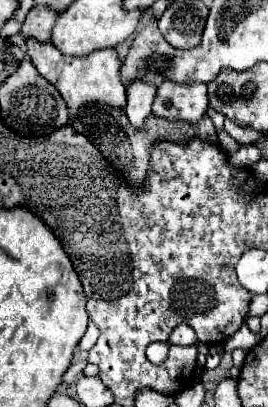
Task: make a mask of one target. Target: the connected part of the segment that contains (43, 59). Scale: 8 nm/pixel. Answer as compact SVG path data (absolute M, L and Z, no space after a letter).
M27 37L25 47L27 47L27 55L31 57L31 63L37 67L37 71L59 89L71 115L75 115L83 105L87 105L91 101L105 103L105 105L111 105L117 109L125 107L127 95L125 95L125 85L121 83L121 75L119 75L121 61L119 61L115 49L93 51L83 57L71 57L71 55L61 55L61 51L57 51L57 47L53 47L53 43L39 43L35 37Z

